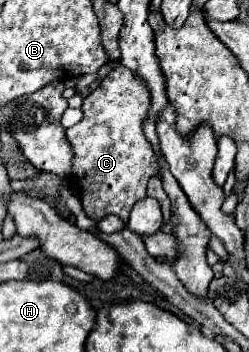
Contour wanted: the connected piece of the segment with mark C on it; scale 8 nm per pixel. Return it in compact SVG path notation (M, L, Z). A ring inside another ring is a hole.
M123 65L111 71L101 85L83 99L83 119L69 127L67 141L73 149L71 183L81 199L85 213L93 221L101 221L107 215L117 215L127 223L135 201L145 199L147 181L159 177L159 155L149 145L145 133L141 133L141 121L149 113L149 89L139 81L135 73L129 73Z

